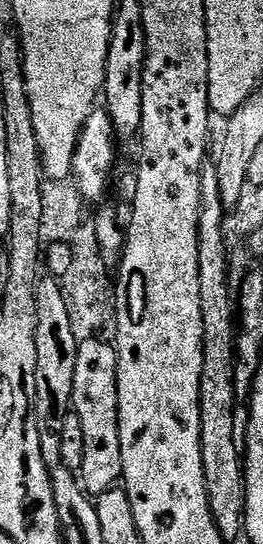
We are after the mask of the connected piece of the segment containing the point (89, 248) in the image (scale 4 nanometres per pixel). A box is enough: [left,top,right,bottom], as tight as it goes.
[41,182,109,340]

